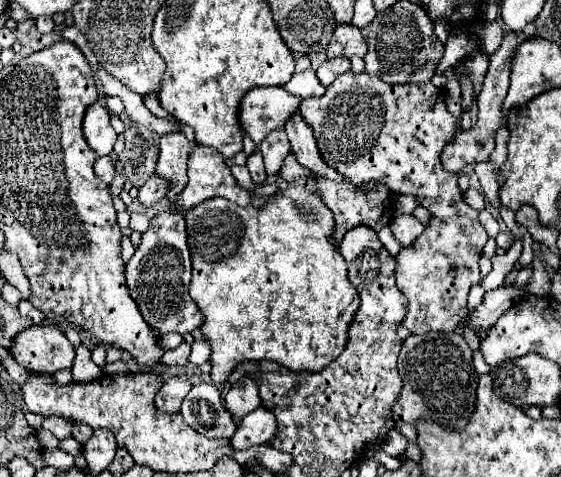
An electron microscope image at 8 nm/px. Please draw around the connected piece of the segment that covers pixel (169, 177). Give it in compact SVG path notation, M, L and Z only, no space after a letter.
M180 131L160 137L160 159L158 159L156 175L172 185L166 197L170 205L174 205L180 199L180 191L188 183L186 163L188 163L188 155L192 155L196 145L198 145L196 141L188 141Z

